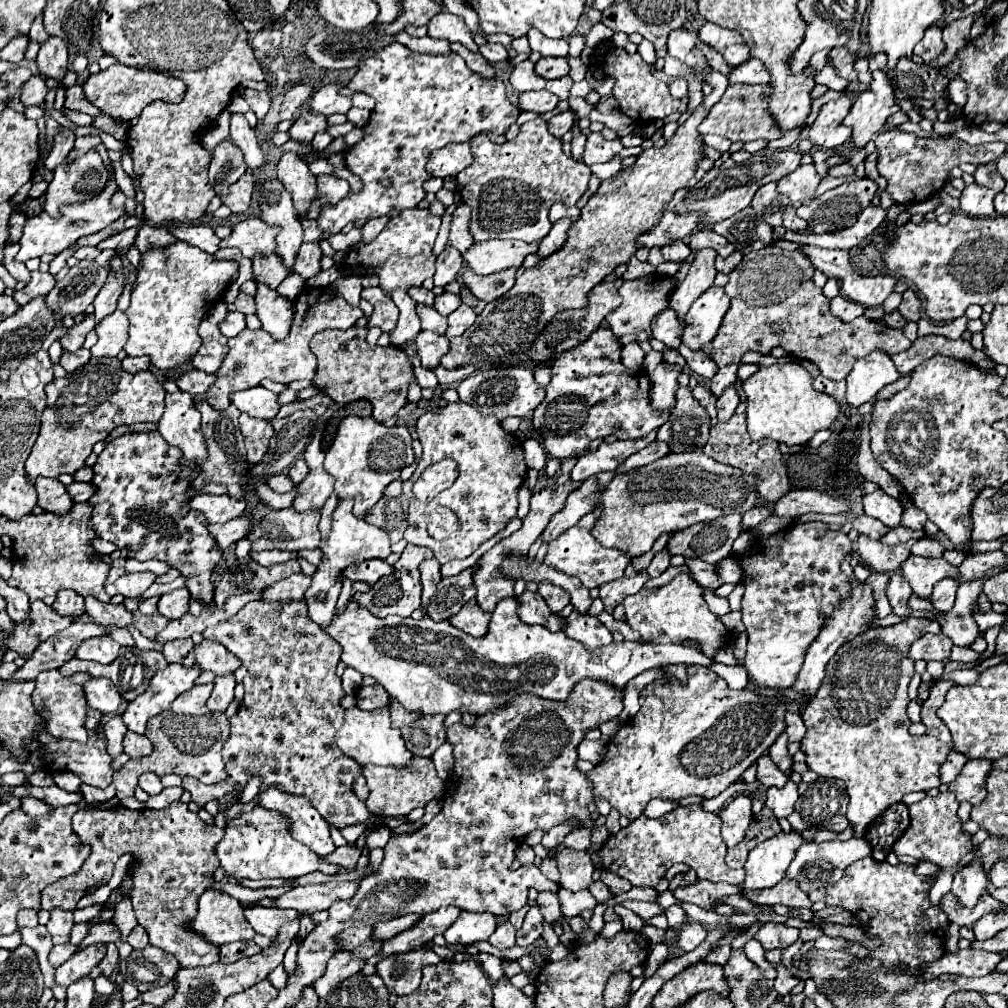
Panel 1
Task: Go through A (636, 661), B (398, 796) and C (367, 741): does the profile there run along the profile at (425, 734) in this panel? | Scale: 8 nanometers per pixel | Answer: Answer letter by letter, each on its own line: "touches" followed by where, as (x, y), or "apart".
A: touches (433, 713)
B: touches (422, 756)
C: touches (405, 743)

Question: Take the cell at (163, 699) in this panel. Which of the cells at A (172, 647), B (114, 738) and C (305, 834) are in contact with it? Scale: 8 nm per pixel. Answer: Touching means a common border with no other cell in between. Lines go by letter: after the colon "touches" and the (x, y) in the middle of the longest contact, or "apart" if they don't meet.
A: touches (182, 664)
B: touches (123, 722)
C: apart

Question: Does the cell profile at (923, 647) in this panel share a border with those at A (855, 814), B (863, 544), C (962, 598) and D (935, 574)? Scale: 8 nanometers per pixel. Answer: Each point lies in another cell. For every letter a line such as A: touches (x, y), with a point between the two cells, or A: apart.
A: touches (918, 638)
B: apart
C: touches (948, 637)
D: apart

